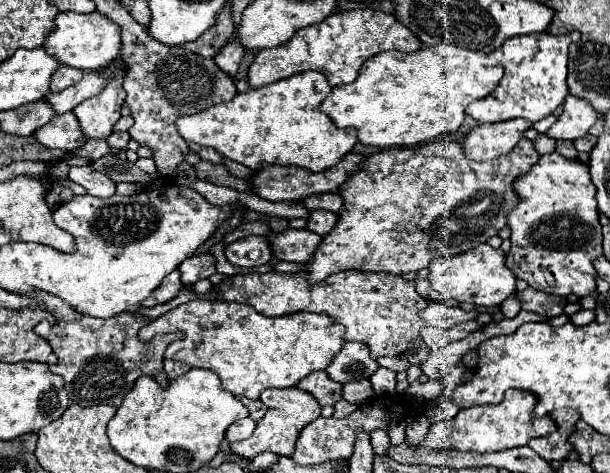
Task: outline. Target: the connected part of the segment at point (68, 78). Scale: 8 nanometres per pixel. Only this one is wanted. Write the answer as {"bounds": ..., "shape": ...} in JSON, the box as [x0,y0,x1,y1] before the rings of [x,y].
{"bounds":[51,65,83,93],"shape":[[[65,65],[65,67],[61,67],[61,69],[57,71],[57,77],[53,77],[53,81],[51,81],[51,91],[53,91],[53,93],[61,93],[63,89],[67,89],[67,87],[71,87],[73,83],[81,81],[81,77],[83,77],[83,71],[81,71],[81,69],[75,69],[75,67]]]}

